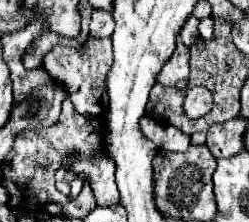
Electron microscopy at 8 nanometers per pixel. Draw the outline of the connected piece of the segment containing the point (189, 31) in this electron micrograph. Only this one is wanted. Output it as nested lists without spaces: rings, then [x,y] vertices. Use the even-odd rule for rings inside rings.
[[[191,16],[191,18],[187,18],[187,22],[183,24],[183,30],[179,32],[179,36],[181,36],[181,40],[187,44],[187,46],[191,46],[197,38],[199,38],[199,32],[197,32],[197,24],[199,24],[199,20],[195,18],[195,16]]]

